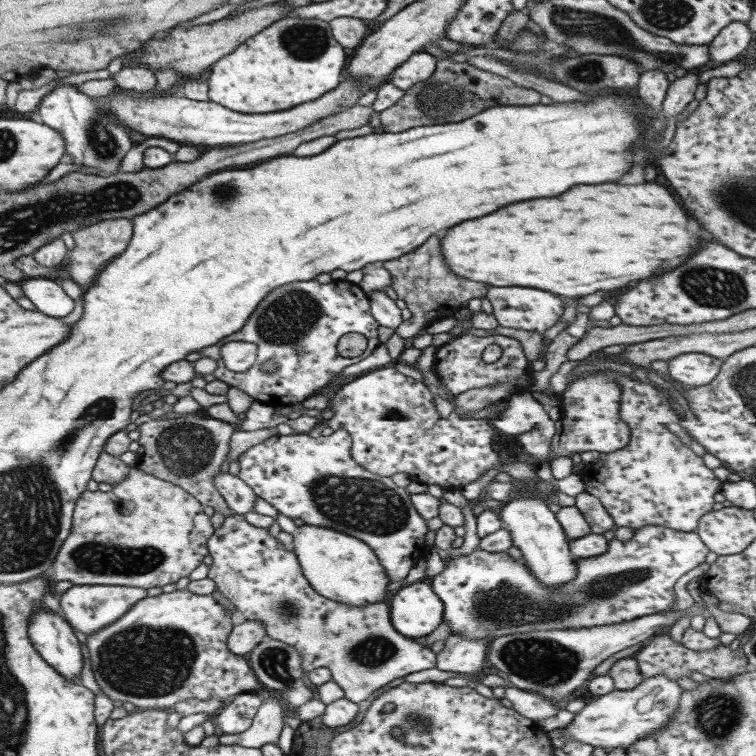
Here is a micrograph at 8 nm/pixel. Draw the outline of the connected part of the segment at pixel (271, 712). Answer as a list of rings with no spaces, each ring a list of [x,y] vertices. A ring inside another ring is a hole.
[[[273,697],[261,700],[261,706],[257,710],[252,724],[245,731],[225,735],[222,738],[227,744],[249,749],[259,749],[264,744],[278,746],[282,726],[283,710],[280,703]]]

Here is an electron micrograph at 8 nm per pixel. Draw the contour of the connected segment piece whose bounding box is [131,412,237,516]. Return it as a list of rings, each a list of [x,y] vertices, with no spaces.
[[[204,412],[146,422],[139,427],[140,447],[131,467],[184,488],[204,506],[212,506],[215,512],[228,516],[233,511],[215,488],[214,476],[230,451],[230,438],[236,429],[235,425],[208,417]]]

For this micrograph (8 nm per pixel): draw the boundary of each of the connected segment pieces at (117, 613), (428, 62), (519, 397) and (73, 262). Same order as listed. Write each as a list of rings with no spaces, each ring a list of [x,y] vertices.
[[[74,585],[59,596],[59,604],[62,616],[70,627],[90,636],[94,632],[114,625],[138,600],[146,597],[146,589],[133,586]]]
[[[420,50],[399,64],[398,68],[393,69],[387,81],[405,91],[414,84],[428,79],[436,71],[437,62],[436,57]]]
[[[528,391],[513,393],[504,410],[493,417],[494,420],[490,424],[502,433],[510,435],[529,432],[536,424],[550,420],[544,405],[534,399],[533,394]]]
[[[131,219],[102,220],[102,222],[74,230],[71,233],[74,239],[74,248],[68,254],[70,264],[66,267],[67,276],[84,289],[90,286],[106,262],[126,250],[128,243],[133,238],[133,232],[134,226]]]

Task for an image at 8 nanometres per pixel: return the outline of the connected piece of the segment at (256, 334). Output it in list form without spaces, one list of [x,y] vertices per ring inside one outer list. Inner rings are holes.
[[[316,279],[298,284],[290,282],[266,294],[242,326],[242,330],[224,338],[214,347],[200,350],[200,353],[202,357],[214,359],[218,363],[218,368],[213,373],[215,379],[266,404],[270,411],[297,402],[302,403],[315,395],[318,389],[326,387],[344,368],[370,356],[381,344],[378,326],[378,321],[371,313],[367,293],[359,285],[347,280],[333,280],[327,284],[320,284]],[[348,332],[363,334],[368,341],[366,351],[356,358],[342,358],[338,354],[338,340]],[[234,341],[257,345],[258,357],[247,372],[231,372],[221,362],[221,347]],[[269,361],[275,363],[273,372],[263,370],[263,365]]]

